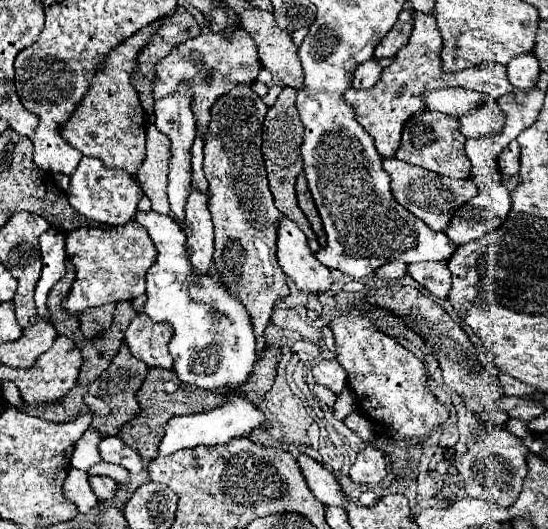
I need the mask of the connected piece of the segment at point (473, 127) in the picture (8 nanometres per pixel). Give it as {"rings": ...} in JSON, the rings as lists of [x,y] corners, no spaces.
{"rings":[[[488,100],[488,102],[478,104],[476,110],[470,110],[458,116],[458,122],[460,122],[460,132],[466,138],[494,136],[504,126],[504,114],[494,100]]]}

